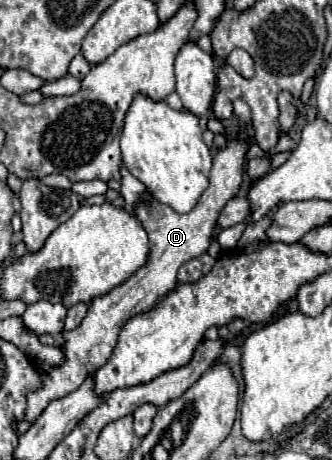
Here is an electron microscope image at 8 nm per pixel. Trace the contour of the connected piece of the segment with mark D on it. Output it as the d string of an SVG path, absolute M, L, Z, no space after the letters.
M250 138L232 140L226 144L226 148L214 152L210 186L204 190L198 204L188 214L178 214L170 206L164 206L156 200L134 210L136 218L146 228L150 244L152 244L152 252L150 252L148 262L136 274L132 274L124 284L116 286L106 296L94 298L90 308L88 308L86 318L82 320L82 324L76 330L62 332L62 336L64 336L62 352L64 352L66 360L58 368L42 366L44 388L28 394L28 410L26 410L26 418L22 422L18 422L18 434L24 434L30 428L30 424L42 414L42 410L48 406L48 402L74 392L84 382L84 378L88 374L94 374L98 368L102 368L108 362L108 358L112 356L112 350L118 342L118 334L124 328L126 320L130 320L136 314L150 312L160 300L164 300L166 294L170 294L176 288L178 268L184 262L202 256L208 250L210 238L212 238L212 228L218 220L220 210L240 190L244 164L246 164L246 152L248 152L250 144L252 144Z

